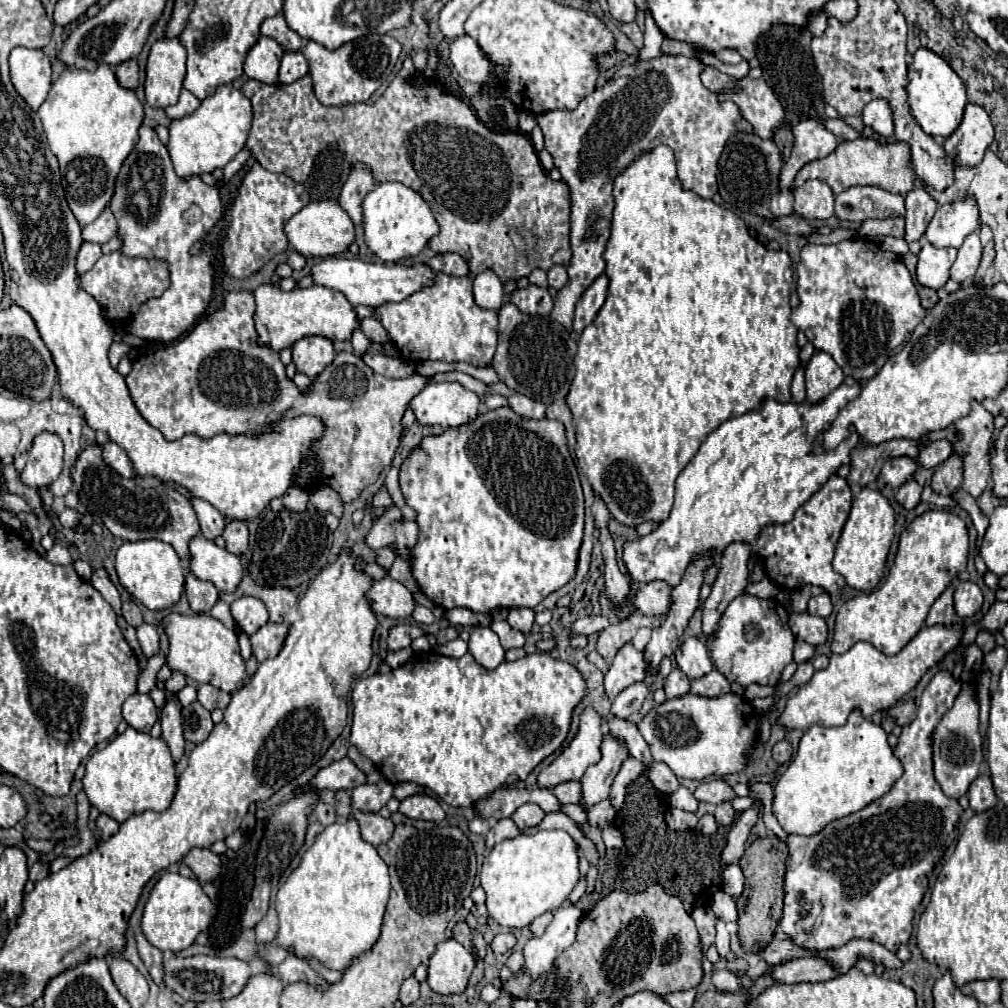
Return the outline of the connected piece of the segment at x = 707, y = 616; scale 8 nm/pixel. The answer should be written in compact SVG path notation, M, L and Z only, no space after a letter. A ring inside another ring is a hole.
M731 543L725 549L719 561L719 577L713 583L711 595L703 603L703 637L705 639L711 639L717 633L723 611L747 587L749 555L751 555L751 545L747 543Z

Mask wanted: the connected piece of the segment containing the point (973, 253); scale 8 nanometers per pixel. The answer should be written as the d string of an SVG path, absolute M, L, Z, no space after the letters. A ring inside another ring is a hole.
M971 233L965 237L957 261L951 267L951 279L957 283L967 283L975 275L979 261L981 261L981 241L977 233Z

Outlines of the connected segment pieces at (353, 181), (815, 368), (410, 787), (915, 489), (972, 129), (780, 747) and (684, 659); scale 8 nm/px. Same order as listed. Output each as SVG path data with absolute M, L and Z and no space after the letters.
M353 163L351 165L351 173L341 189L341 195L339 195L339 205L341 209L353 219L357 231L361 231L363 227L363 209L361 209L361 203L363 199L367 197L367 193L371 193L371 189L377 187L377 181L371 173L371 167L369 165L363 165L363 163Z
M815 351L805 367L807 401L813 405L821 403L843 381L845 381L845 375L839 369L839 365L833 361L833 357L829 353Z
M397 783L395 791L393 791L393 797L403 801L403 799L407 799L411 795L419 795L419 793L425 793L425 789L421 785L417 785L417 783Z
M909 479L905 485L901 485L901 489L897 491L895 499L905 509L913 509L921 499L921 485L915 479Z
M967 103L965 107L965 115L963 115L963 121L959 125L959 129L945 139L945 153L951 155L953 149L959 151L959 165L963 167L973 167L977 165L981 159L983 159L983 153L985 149L993 143L993 123L991 123L991 117L989 113L981 107L981 105L975 105L975 103Z
M779 741L779 743L775 743L775 747L773 747L773 759L779 763L779 765L785 765L785 763L789 763L791 761L791 757L793 757L793 747L791 747L791 743L789 741Z
M699 637L685 639L683 645L675 651L675 659L677 659L679 669L689 679L699 679L713 669L711 661L709 661L709 649L707 649L705 641Z

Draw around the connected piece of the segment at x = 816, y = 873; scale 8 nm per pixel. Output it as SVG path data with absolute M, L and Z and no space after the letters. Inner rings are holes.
M947 671L937 673L925 687L917 707L917 717L907 727L903 727L899 735L895 757L903 765L903 775L895 781L889 793L885 793L881 799L873 801L865 809L833 821L813 837L799 835L787 837L789 859L785 873L785 907L783 907L785 915L779 927L793 939L793 943L805 945L809 949L831 949L841 947L851 939L867 939L895 953L899 945L909 941L913 931L911 921L915 909L919 907L925 895L927 879L935 863L943 857L947 845L953 841L955 825L963 811L957 799L951 799L947 795L943 797L943 791L933 777L933 759L931 759L933 755L931 731L941 721L945 711L951 709L955 697L959 695L959 689L961 683L955 681L953 675ZM799 893L803 893L803 899L797 899ZM801 909L807 909L809 915L799 917L797 913Z

